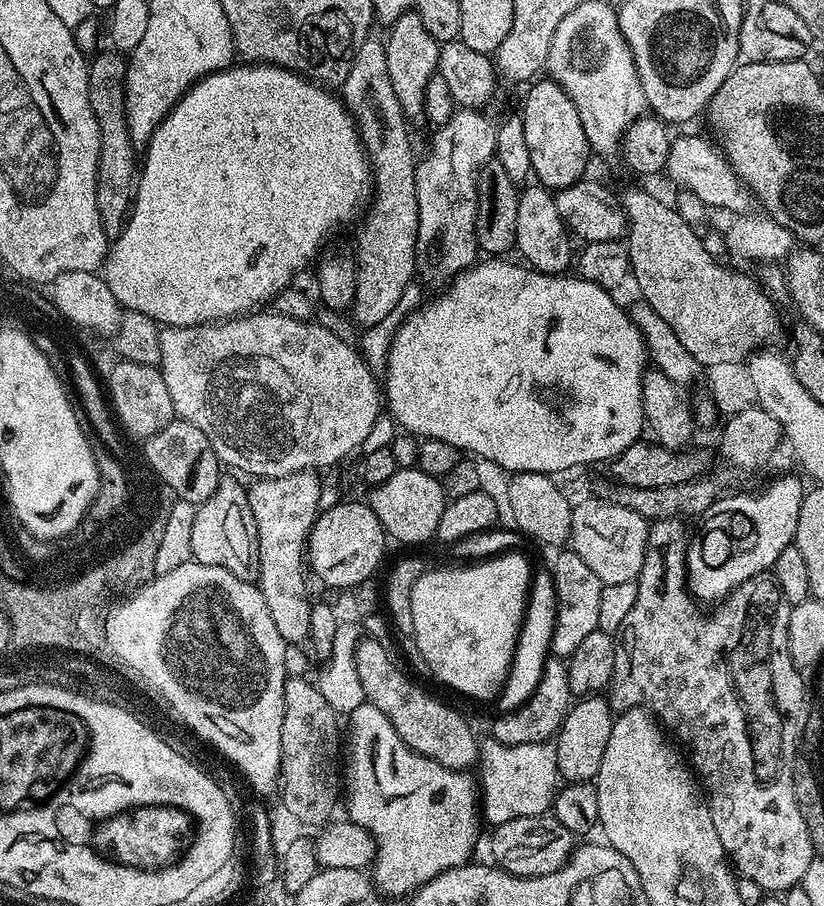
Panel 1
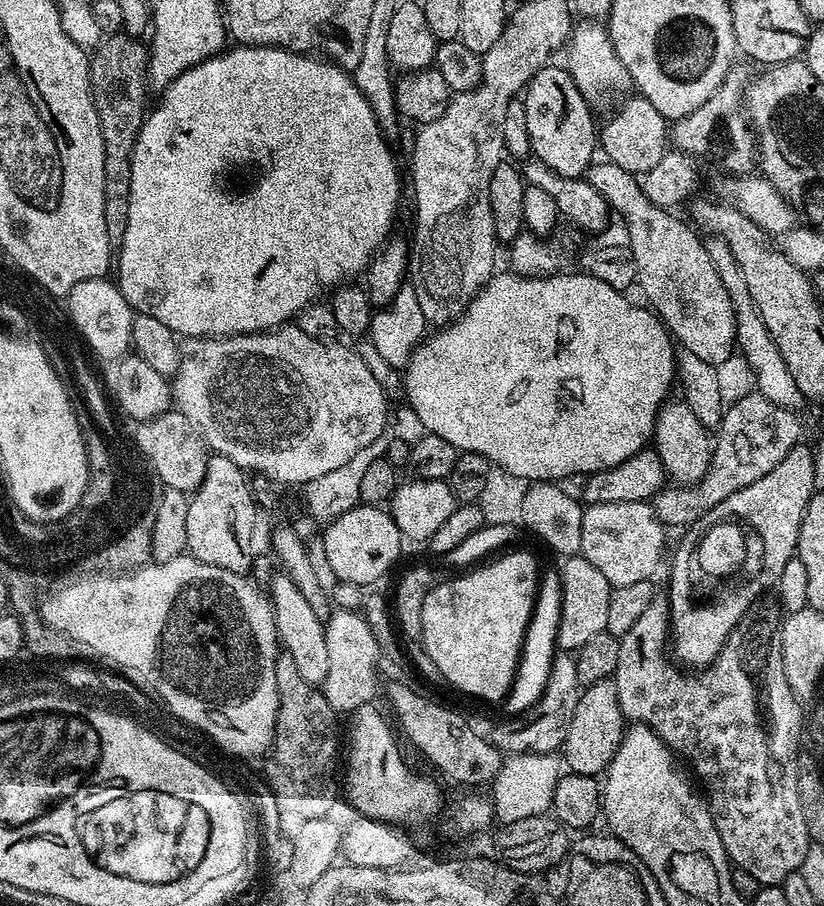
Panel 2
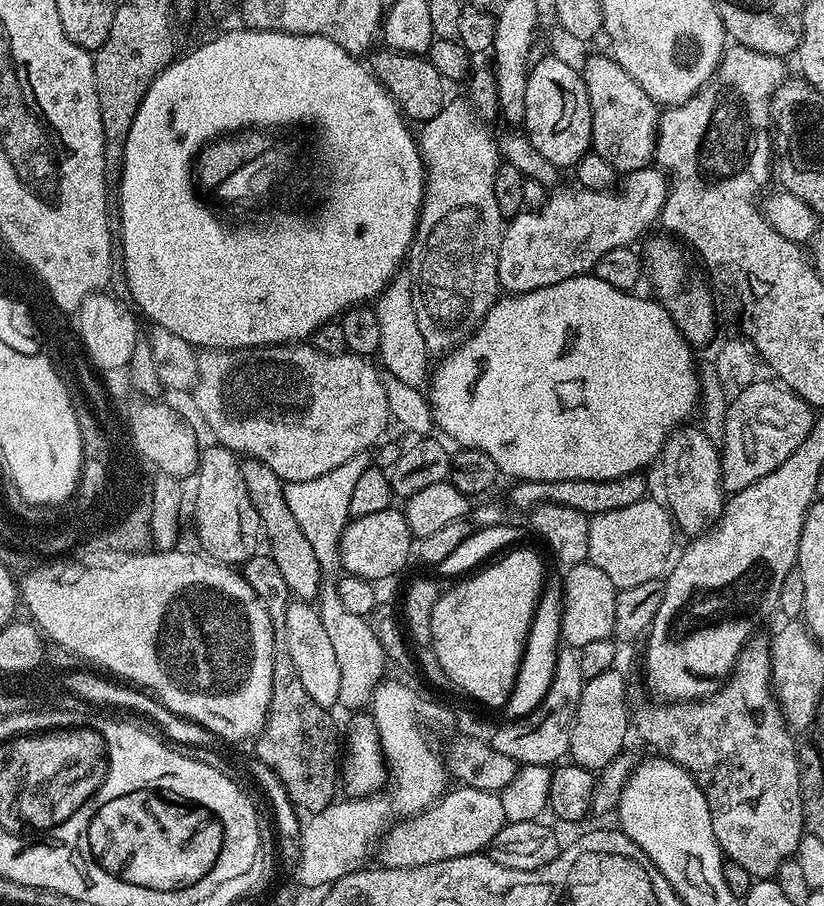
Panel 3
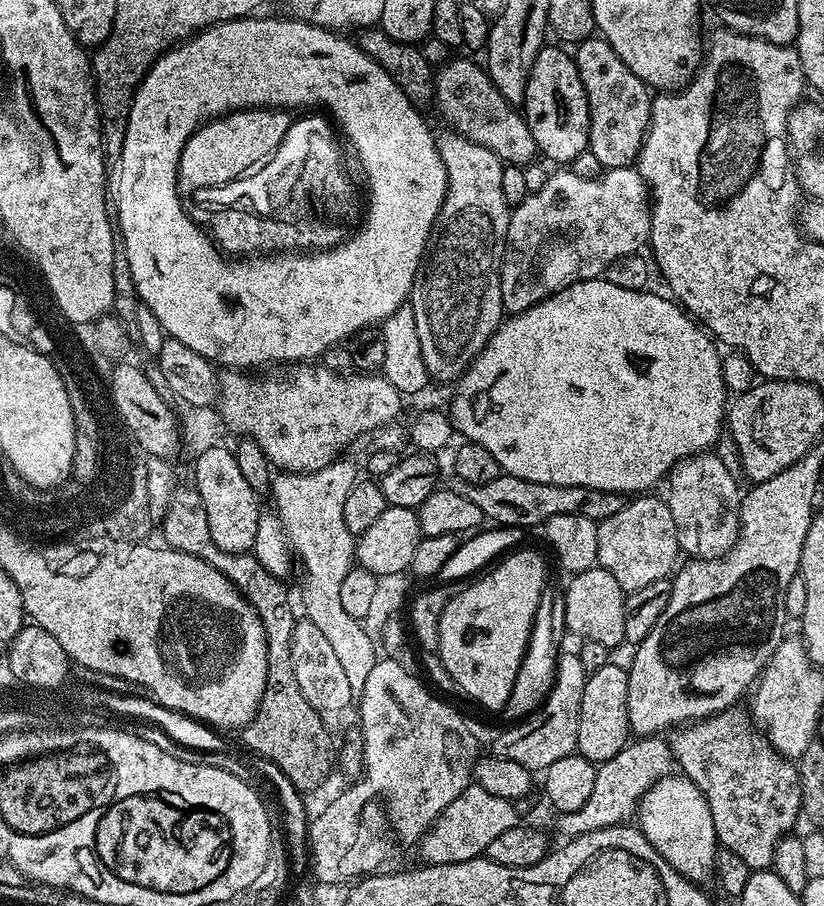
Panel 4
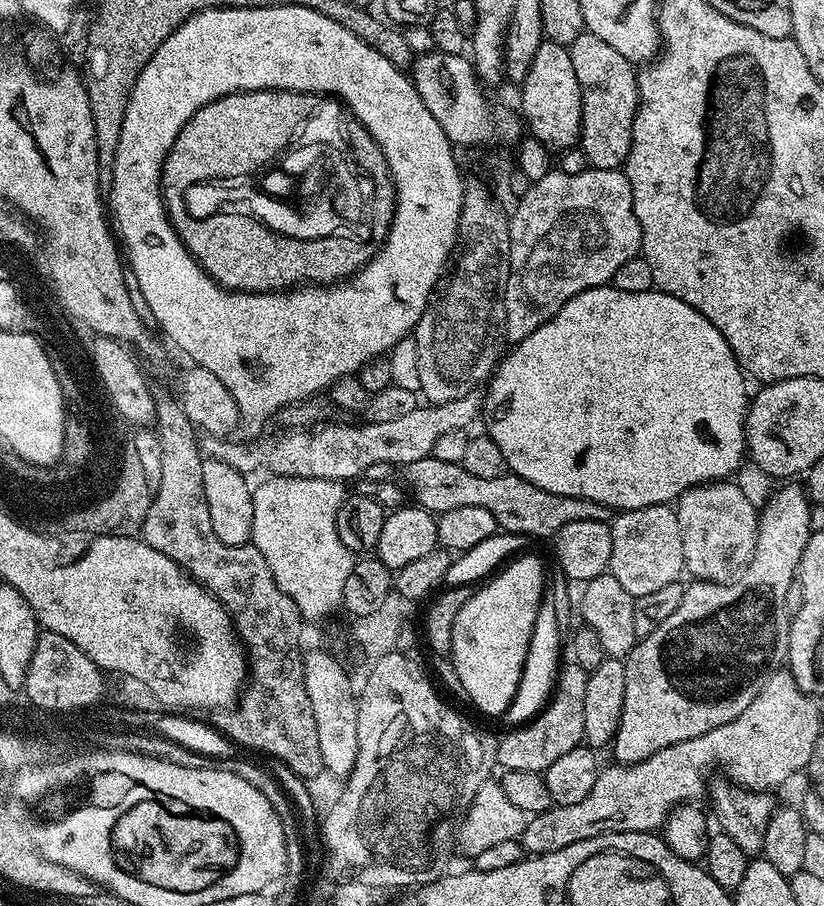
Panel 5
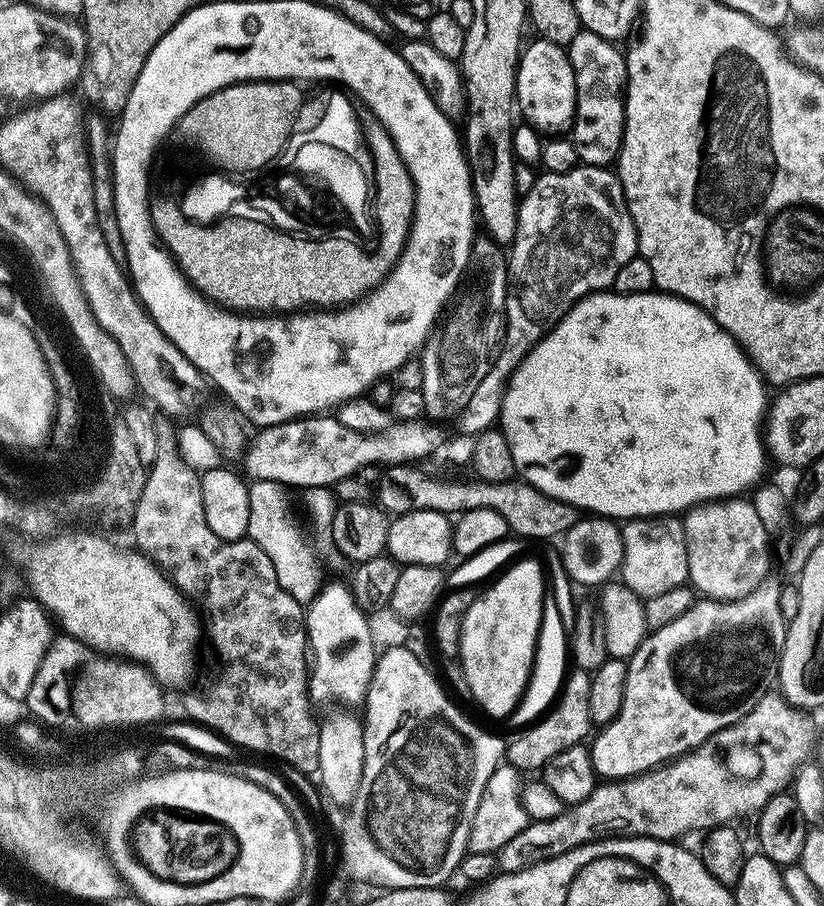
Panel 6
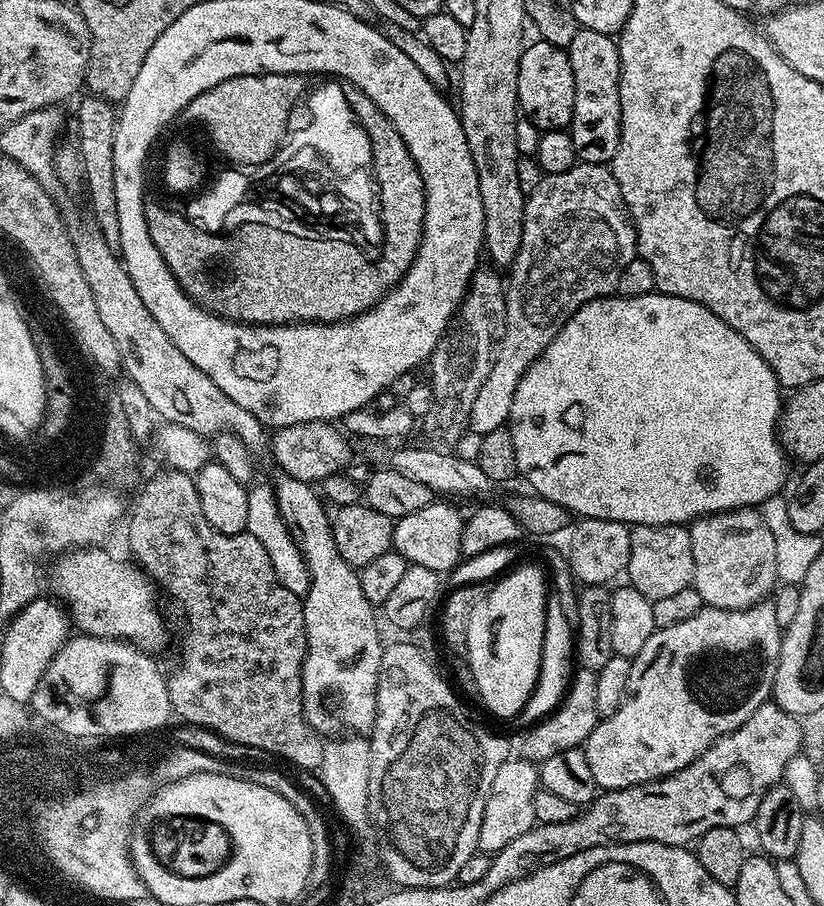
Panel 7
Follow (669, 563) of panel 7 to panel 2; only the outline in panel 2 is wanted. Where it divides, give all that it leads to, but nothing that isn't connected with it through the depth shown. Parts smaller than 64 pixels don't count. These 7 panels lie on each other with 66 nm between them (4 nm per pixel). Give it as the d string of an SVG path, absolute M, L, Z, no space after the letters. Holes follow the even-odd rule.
M606 502L589 504L582 514L582 546L579 555L587 558L613 588L631 586L634 582L652 580L660 568L660 559L664 556L664 532L666 525L656 516L648 502Z

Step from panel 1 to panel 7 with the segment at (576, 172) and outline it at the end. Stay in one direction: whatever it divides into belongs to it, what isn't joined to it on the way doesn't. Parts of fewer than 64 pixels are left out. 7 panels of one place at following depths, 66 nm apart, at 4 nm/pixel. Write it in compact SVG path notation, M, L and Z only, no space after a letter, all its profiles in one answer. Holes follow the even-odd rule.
M537 39L536 44L529 43L520 56L518 66L518 108L534 127L544 132L567 129L574 114L574 70L570 70L568 53L550 42Z

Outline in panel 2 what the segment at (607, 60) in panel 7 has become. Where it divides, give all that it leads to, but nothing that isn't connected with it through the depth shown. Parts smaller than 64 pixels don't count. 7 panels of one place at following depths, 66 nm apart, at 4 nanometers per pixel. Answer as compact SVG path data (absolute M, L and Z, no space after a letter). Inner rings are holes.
M632 94L629 100L620 104L620 109L609 118L598 132L598 144L606 160L616 166L622 166L630 174L643 178L670 150L670 124L646 98Z

